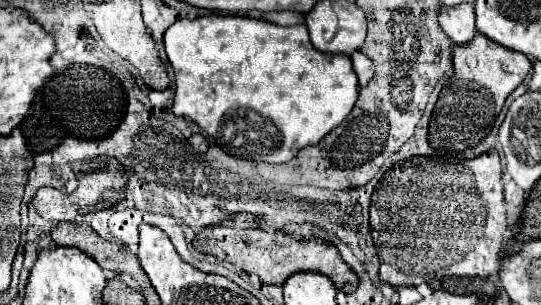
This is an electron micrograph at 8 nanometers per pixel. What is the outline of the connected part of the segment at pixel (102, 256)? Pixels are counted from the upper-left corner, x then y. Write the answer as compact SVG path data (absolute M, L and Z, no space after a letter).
M57 223L51 229L51 237L61 247L77 247L87 253L101 269L115 273L129 273L133 277L145 279L137 255L129 253L127 247L115 245L99 237L89 225L77 223Z

